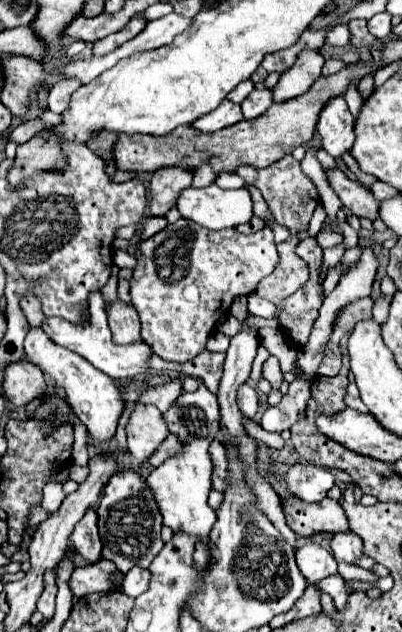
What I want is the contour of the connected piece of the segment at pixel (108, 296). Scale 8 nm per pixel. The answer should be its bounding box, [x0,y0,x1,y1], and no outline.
[100,277,118,307]

